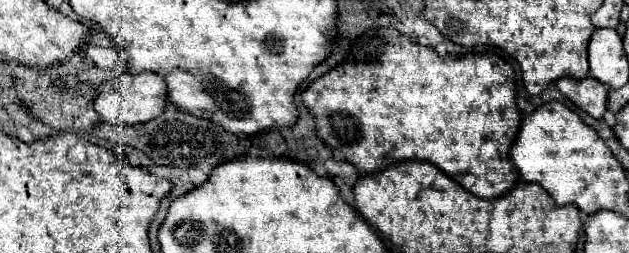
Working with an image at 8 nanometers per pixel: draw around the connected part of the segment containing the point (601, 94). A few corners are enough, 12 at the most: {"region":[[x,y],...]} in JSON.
{"region":[[594,77],[558,79],[576,107],[594,119],[606,113],[608,89]]}

